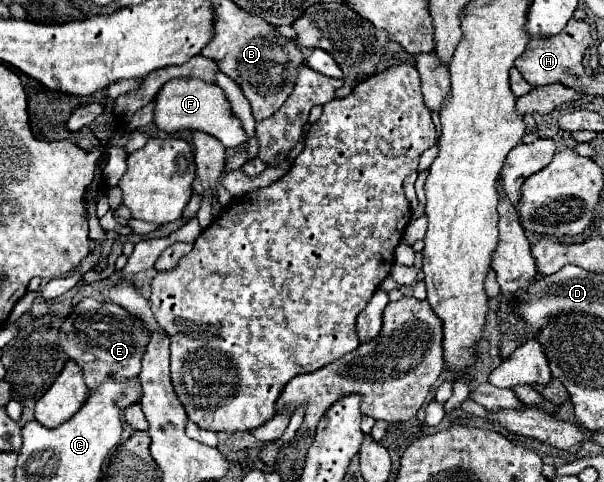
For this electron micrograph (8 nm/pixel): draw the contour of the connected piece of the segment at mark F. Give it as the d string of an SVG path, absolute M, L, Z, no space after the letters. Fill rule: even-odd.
M174 78L160 88L160 92L154 96L154 126L166 134L176 134L180 130L208 132L224 146L238 146L246 140L242 122L232 114L224 90L196 78Z

